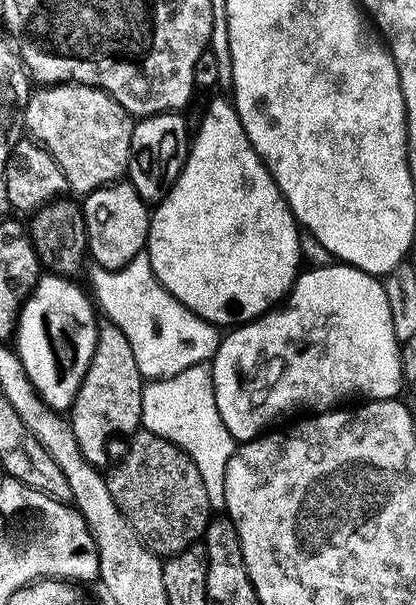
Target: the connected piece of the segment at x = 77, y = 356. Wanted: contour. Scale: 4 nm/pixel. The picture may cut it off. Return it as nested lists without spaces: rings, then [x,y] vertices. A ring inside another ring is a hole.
[[[42,275],[24,304],[21,305],[21,313],[17,319],[16,354],[22,362],[27,378],[41,396],[42,402],[54,410],[68,410],[73,407],[73,399],[83,382],[83,374],[87,374],[87,366],[95,354],[95,346],[97,345],[99,316],[95,311],[94,301],[84,287],[81,289],[79,285],[73,283],[77,282],[67,276]]]

